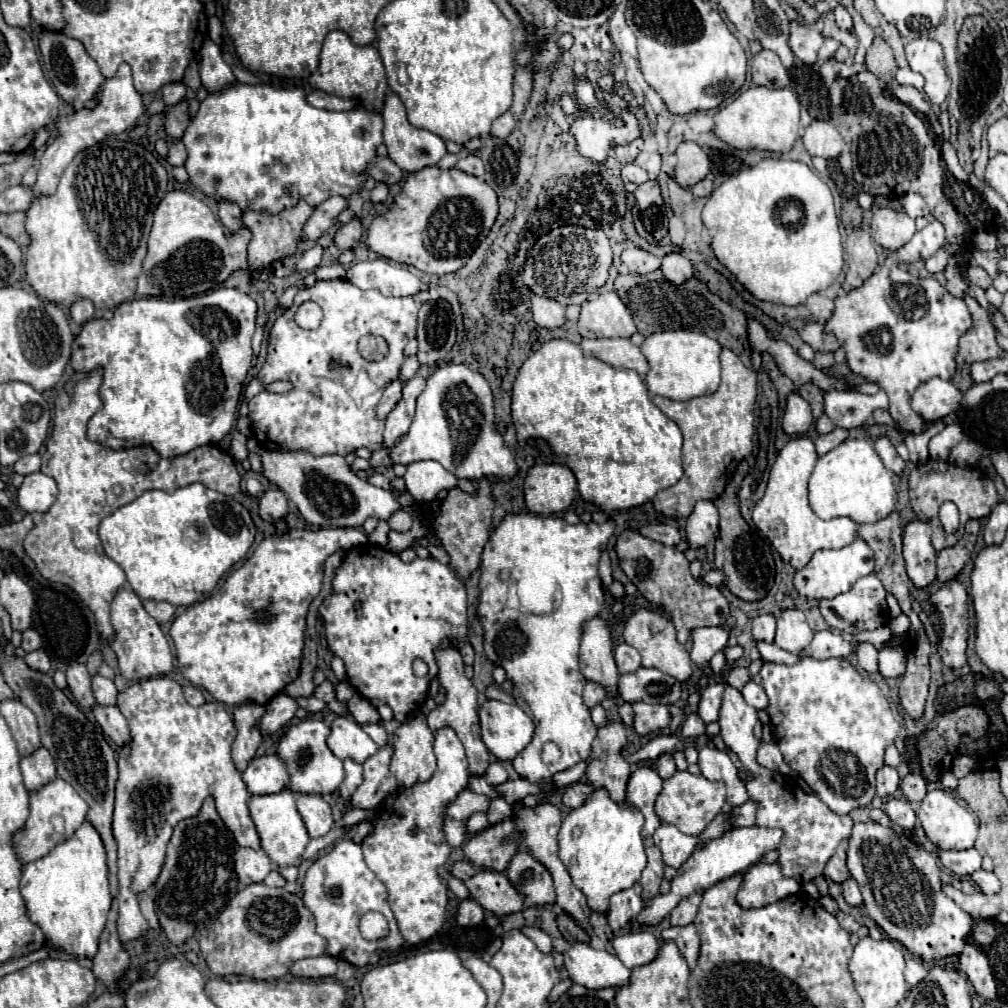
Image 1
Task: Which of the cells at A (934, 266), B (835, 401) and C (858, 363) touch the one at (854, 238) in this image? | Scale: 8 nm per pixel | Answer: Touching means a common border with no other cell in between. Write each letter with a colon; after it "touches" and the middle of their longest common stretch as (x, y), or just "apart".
A: apart
B: apart
C: touches (862, 284)

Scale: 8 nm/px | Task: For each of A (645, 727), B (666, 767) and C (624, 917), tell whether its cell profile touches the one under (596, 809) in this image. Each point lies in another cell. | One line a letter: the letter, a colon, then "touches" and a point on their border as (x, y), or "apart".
A: apart
B: apart
C: touches (618, 891)

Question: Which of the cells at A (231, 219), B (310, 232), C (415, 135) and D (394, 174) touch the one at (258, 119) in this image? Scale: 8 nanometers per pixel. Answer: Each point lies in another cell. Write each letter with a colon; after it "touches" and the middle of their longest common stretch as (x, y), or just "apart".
A: touches (231, 202)
B: touches (331, 196)
C: touches (382, 127)
D: touches (368, 166)

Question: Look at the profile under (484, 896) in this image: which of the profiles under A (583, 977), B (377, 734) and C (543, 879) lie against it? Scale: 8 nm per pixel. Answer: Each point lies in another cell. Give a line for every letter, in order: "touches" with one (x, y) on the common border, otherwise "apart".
A: apart
B: apart
C: touches (515, 889)

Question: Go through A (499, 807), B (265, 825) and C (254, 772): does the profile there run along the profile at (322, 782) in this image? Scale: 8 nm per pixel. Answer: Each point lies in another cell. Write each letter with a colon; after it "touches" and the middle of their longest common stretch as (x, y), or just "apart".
A: apart
B: touches (291, 790)
C: touches (284, 767)

